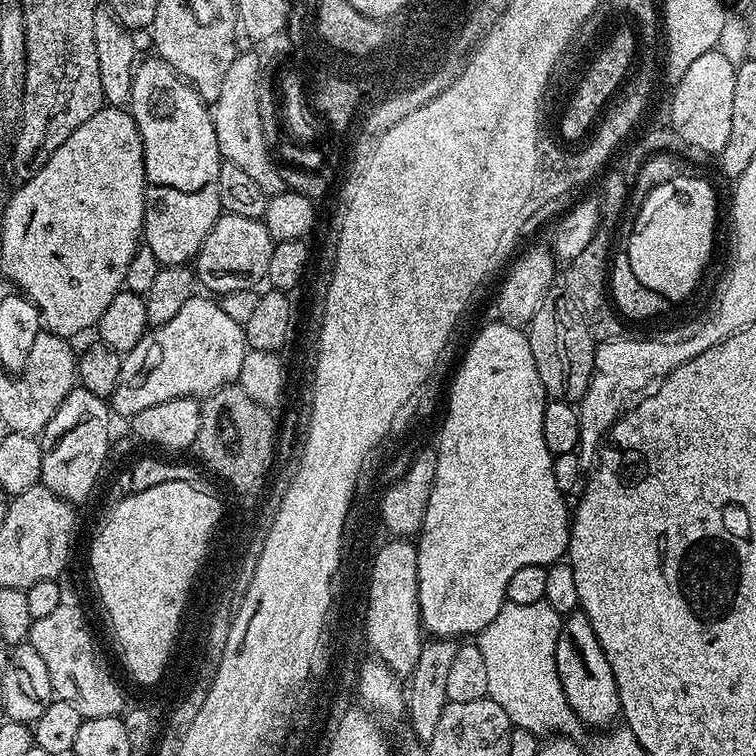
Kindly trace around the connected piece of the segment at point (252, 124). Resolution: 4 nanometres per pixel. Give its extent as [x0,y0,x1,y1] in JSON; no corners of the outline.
[211,51,286,196]

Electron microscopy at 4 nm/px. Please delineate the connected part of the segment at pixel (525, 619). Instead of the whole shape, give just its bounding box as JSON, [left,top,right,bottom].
[478,600,574,738]

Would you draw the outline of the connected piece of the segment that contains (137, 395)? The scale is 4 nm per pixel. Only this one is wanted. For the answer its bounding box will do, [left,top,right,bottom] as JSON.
[110,294,246,418]

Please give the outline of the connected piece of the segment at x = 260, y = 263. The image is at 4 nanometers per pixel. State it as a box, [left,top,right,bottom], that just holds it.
[194,212,274,294]

